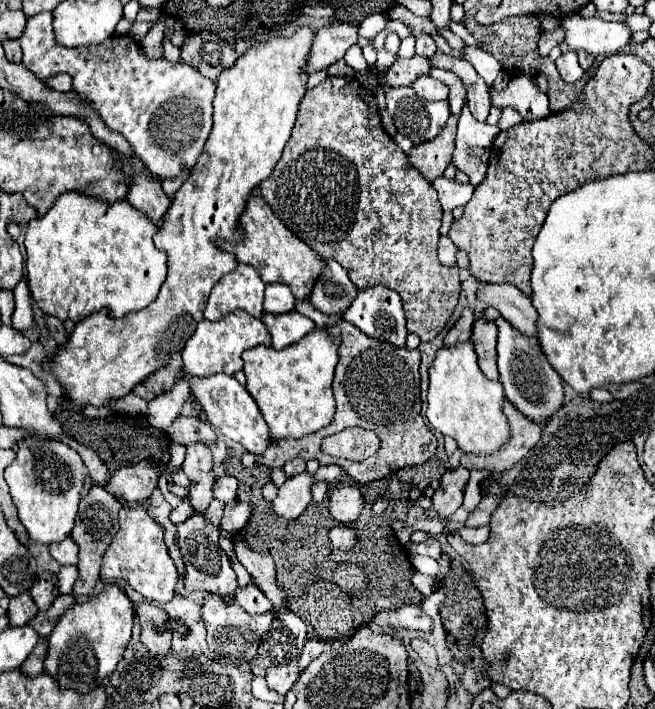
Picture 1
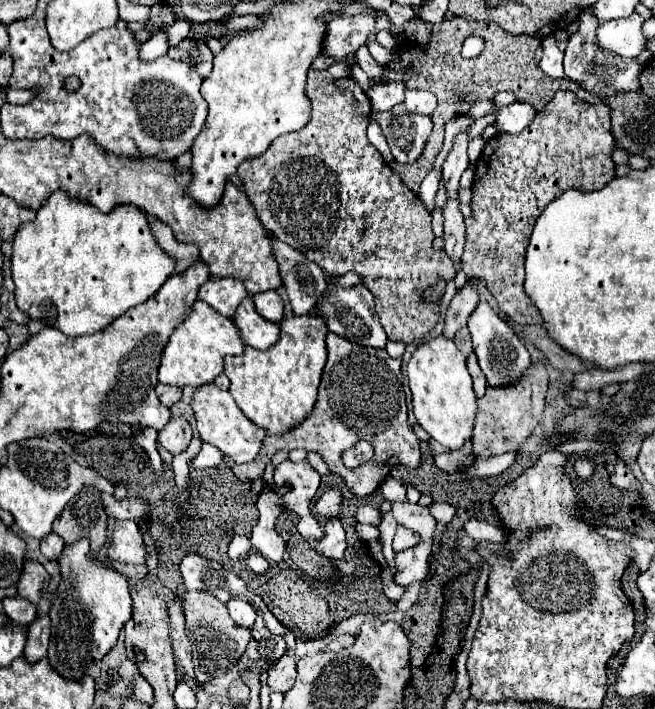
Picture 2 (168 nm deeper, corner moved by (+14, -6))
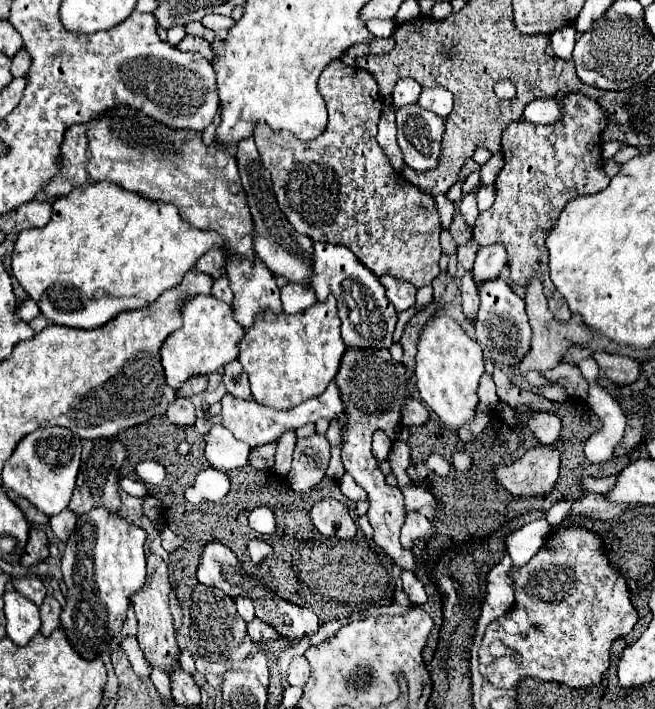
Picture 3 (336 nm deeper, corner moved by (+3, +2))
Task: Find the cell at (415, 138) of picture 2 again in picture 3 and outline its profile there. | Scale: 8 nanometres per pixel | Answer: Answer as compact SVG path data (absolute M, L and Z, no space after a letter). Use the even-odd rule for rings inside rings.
M407 104L405 108L393 110L397 118L397 142L403 150L405 164L419 172L435 168L441 154L445 120L423 110L419 104Z

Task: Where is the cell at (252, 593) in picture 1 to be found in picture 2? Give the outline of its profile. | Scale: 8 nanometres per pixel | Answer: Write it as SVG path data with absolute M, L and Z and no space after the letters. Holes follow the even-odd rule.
M230 600L230 602L226 602L226 608L228 608L228 614L232 616L232 620L238 626L250 628L254 624L254 620L256 620L254 608L250 608L250 604L246 604L244 600Z

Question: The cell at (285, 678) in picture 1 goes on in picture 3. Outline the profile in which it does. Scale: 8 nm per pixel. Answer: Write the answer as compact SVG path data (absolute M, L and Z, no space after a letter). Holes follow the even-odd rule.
M301 656L301 658L293 658L293 662L289 664L289 674L287 674L287 682L291 686L299 686L303 688L305 682L309 678L309 664L307 660Z

